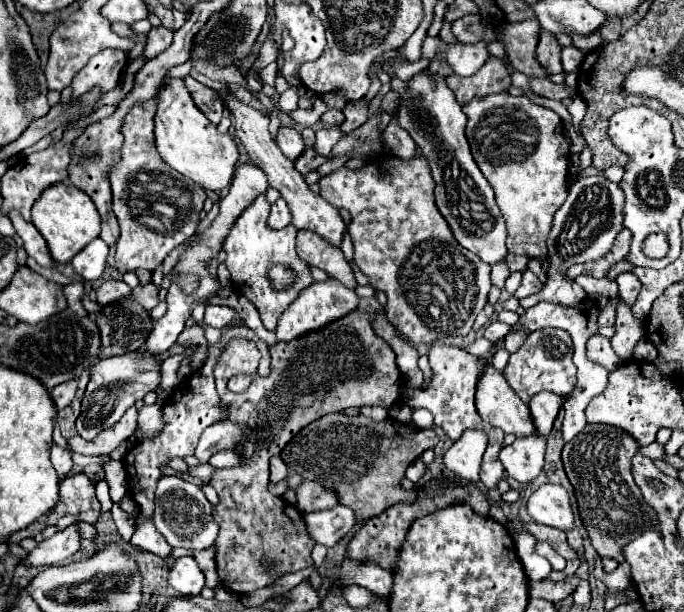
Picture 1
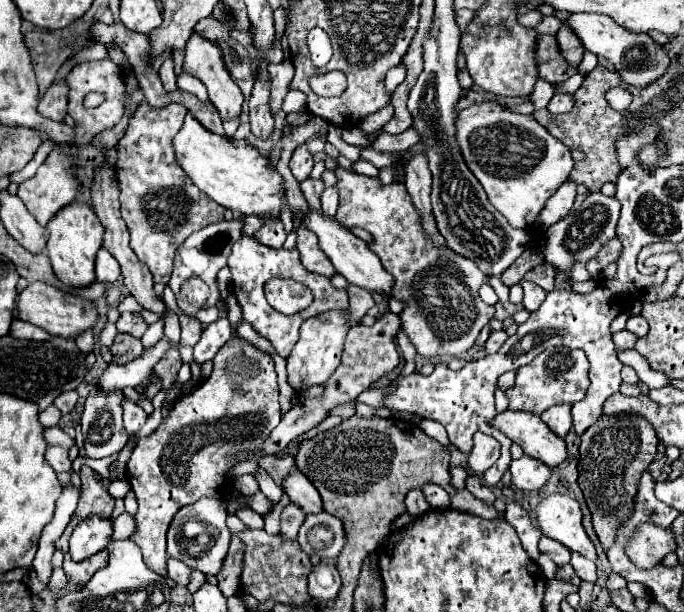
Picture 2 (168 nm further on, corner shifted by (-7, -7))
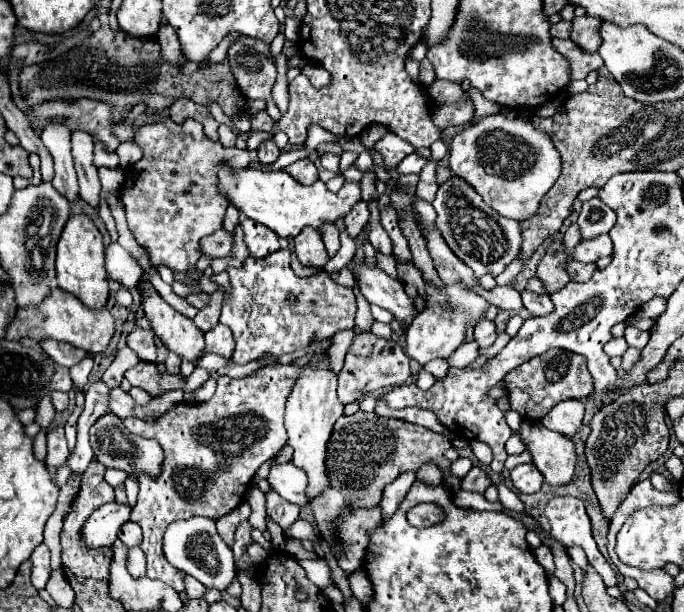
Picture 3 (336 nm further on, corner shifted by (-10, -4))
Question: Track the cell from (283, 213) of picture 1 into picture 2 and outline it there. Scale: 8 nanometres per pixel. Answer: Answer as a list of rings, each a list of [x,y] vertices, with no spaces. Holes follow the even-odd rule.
[[[271,220],[271,222],[263,224],[255,232],[255,238],[257,238],[257,242],[261,242],[261,244],[265,244],[269,248],[281,248],[283,242],[285,242],[285,238],[287,238],[287,234],[283,230],[281,220]]]

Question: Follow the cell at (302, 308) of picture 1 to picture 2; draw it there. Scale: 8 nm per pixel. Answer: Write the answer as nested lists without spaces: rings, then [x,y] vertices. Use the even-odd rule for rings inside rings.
[[[339,310],[325,312],[321,316],[315,316],[311,320],[305,320],[301,326],[301,338],[295,344],[291,356],[287,358],[287,384],[293,388],[293,392],[303,394],[313,386],[323,386],[325,380],[337,370],[337,364],[341,362],[341,352],[343,352],[343,342],[347,336],[347,314]]]

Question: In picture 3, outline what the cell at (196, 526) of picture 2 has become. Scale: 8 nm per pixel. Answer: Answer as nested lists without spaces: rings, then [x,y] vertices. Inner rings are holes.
[[[196,515],[190,519],[174,521],[164,533],[164,555],[176,569],[196,577],[206,587],[214,587],[218,591],[224,591],[236,575],[232,549],[224,543],[220,533],[216,531],[216,521],[210,517]]]

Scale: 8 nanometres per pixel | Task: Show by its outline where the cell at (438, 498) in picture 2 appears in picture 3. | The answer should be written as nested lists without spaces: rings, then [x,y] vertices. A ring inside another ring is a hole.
[[[456,491],[454,493],[454,505],[458,507],[466,507],[466,509],[484,509],[484,511],[504,511],[504,507],[500,503],[490,503],[484,499],[484,495],[480,493],[468,493],[468,491]]]

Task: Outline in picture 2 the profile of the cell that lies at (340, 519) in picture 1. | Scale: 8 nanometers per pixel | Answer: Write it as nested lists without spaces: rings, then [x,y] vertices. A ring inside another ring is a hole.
[[[325,512],[309,514],[299,528],[299,544],[309,556],[319,554],[321,558],[335,558],[345,544],[341,520]]]

